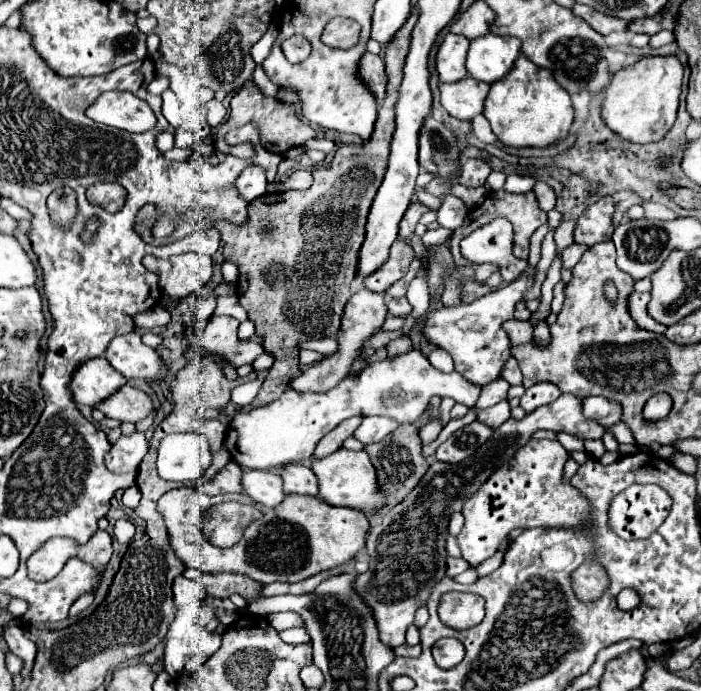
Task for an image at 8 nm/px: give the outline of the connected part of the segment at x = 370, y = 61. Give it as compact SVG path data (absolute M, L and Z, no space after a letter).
M366 53L360 61L360 73L362 73L362 79L370 85L372 93L378 95L378 103L382 103L382 97L386 95L386 83L388 83L388 77L384 71L384 59L380 55Z

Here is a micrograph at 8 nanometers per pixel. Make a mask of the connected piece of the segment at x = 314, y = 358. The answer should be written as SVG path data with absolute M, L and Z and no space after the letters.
M302 351L302 353L300 353L300 369L304 371L304 369L312 367L314 363L318 363L318 361L322 361L322 359L324 359L324 355L318 353L318 351Z

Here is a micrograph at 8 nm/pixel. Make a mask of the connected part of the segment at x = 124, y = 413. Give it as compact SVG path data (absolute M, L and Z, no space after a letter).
M124 385L120 389L120 393L114 393L114 397L110 401L102 401L102 405L98 405L98 409L106 417L112 417L118 421L128 421L128 423L138 423L154 411L154 403L144 391Z

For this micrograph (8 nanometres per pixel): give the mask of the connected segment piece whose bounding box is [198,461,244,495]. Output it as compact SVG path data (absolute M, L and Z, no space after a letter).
M230 461L222 471L218 471L210 481L204 481L198 485L200 491L208 495L218 493L242 493L242 469L236 461Z

